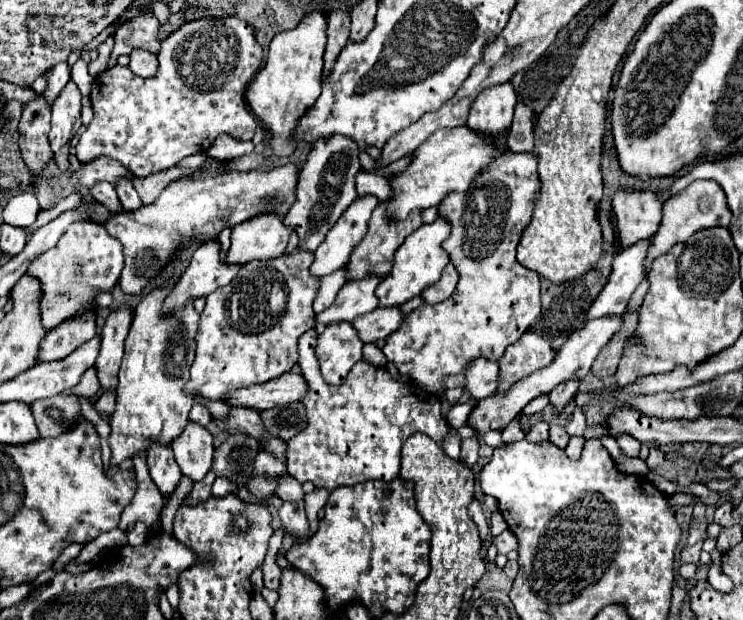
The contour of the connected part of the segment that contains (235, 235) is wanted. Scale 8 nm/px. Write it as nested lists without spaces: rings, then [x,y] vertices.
[[[266,215],[244,221],[232,229],[232,245],[226,255],[230,265],[246,265],[254,259],[268,261],[282,255],[292,229],[282,225],[280,217]]]

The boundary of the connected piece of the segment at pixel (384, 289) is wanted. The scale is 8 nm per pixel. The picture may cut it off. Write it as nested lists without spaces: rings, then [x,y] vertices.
[[[438,217],[434,223],[422,225],[410,237],[406,237],[406,241],[400,245],[398,253],[394,255],[392,271],[376,287],[376,297],[380,301],[378,307],[398,307],[398,305],[410,301],[412,297],[420,295],[420,291],[426,285],[432,285],[432,283],[438,281],[442,269],[450,261],[448,255],[446,255],[446,251],[440,245],[448,235],[450,235],[450,225],[442,217]]]

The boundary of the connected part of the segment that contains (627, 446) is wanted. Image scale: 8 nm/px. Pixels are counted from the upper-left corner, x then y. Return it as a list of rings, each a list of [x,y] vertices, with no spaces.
[[[620,435],[618,439],[616,439],[617,443],[620,447],[622,447],[622,451],[626,453],[629,457],[637,457],[639,454],[639,441],[634,439],[630,435]]]

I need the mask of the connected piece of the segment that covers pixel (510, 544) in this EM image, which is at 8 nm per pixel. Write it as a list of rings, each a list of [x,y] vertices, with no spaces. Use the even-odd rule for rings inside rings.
[[[506,529],[504,533],[500,533],[496,539],[494,539],[494,545],[498,547],[498,553],[510,553],[510,551],[514,551],[514,549],[518,549],[518,539],[516,539],[516,535],[510,531],[510,529]]]

